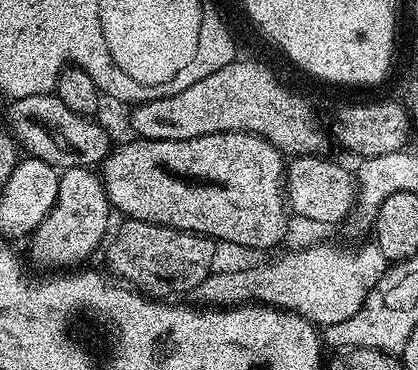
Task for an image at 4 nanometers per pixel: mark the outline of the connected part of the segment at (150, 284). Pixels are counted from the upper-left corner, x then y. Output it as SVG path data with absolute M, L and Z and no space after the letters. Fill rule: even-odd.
M129 219L124 223L126 225L117 234L114 232L108 238L103 254L109 264L108 272L118 279L124 279L142 293L158 299L173 295L169 293L189 295L214 271L213 260L217 257L218 246L213 238L146 221Z

